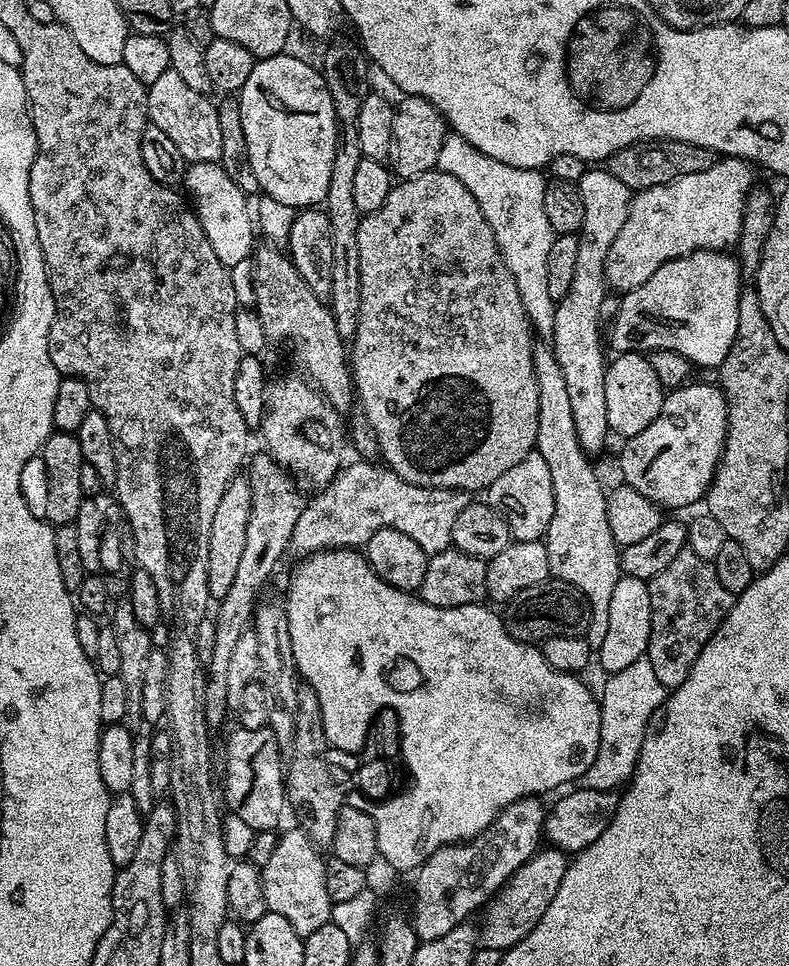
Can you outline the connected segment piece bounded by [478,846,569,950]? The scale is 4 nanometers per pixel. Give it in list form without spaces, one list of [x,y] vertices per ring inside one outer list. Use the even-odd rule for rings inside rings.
[[[541,847],[524,865],[517,870],[508,883],[488,901],[483,909],[484,921],[478,924],[478,940],[485,948],[507,950],[512,948],[546,914],[546,906],[554,902],[554,894],[558,894],[558,886],[562,886],[562,874],[566,874],[569,857],[558,848]]]

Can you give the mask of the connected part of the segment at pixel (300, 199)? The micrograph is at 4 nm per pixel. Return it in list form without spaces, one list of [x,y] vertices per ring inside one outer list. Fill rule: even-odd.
[[[288,55],[256,60],[250,70],[250,78],[246,78],[246,86],[240,88],[238,99],[246,150],[249,151],[250,166],[257,178],[259,191],[293,210],[308,210],[323,205],[328,193],[330,166],[334,166],[334,150],[338,143],[338,125],[332,95],[321,69]]]

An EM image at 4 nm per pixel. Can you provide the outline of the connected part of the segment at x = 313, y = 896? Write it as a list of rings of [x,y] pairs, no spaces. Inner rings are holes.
[[[299,826],[286,828],[279,833],[280,841],[278,846],[274,846],[274,854],[270,854],[270,862],[260,870],[262,894],[266,894],[268,910],[282,914],[282,918],[286,918],[286,922],[305,937],[314,934],[318,926],[331,921],[333,902],[330,894],[326,894],[325,857],[320,856],[321,849]]]

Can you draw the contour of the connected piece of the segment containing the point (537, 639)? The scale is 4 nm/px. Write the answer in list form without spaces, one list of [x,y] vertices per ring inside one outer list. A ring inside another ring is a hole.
[[[550,578],[530,590],[522,590],[516,597],[503,605],[504,629],[526,644],[539,645],[546,638],[555,636],[579,636],[588,626],[588,603],[575,588],[561,580]]]

